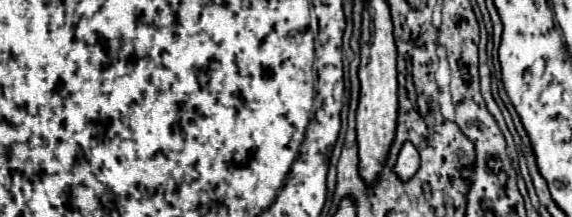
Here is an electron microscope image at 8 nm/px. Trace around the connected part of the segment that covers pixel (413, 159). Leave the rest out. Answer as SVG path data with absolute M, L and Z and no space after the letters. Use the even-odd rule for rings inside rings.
M406 142L400 150L400 156L398 156L398 162L396 162L396 174L402 178L402 180L408 180L416 174L420 166L420 156L418 156L418 150Z

